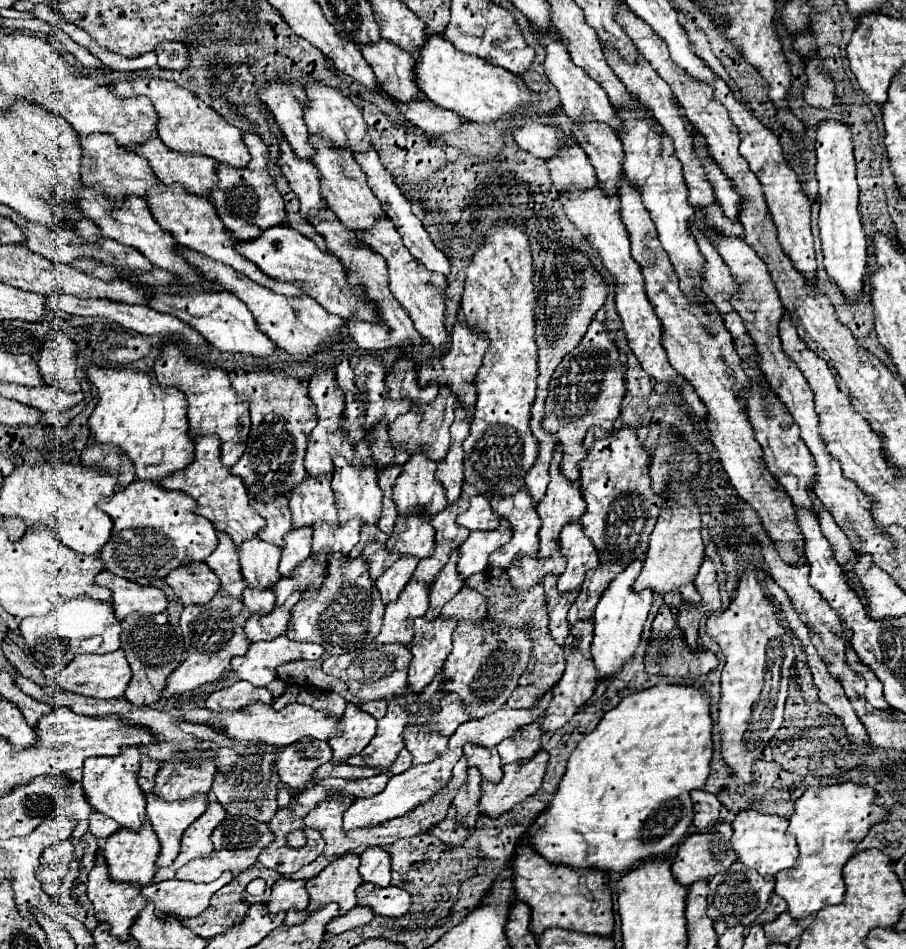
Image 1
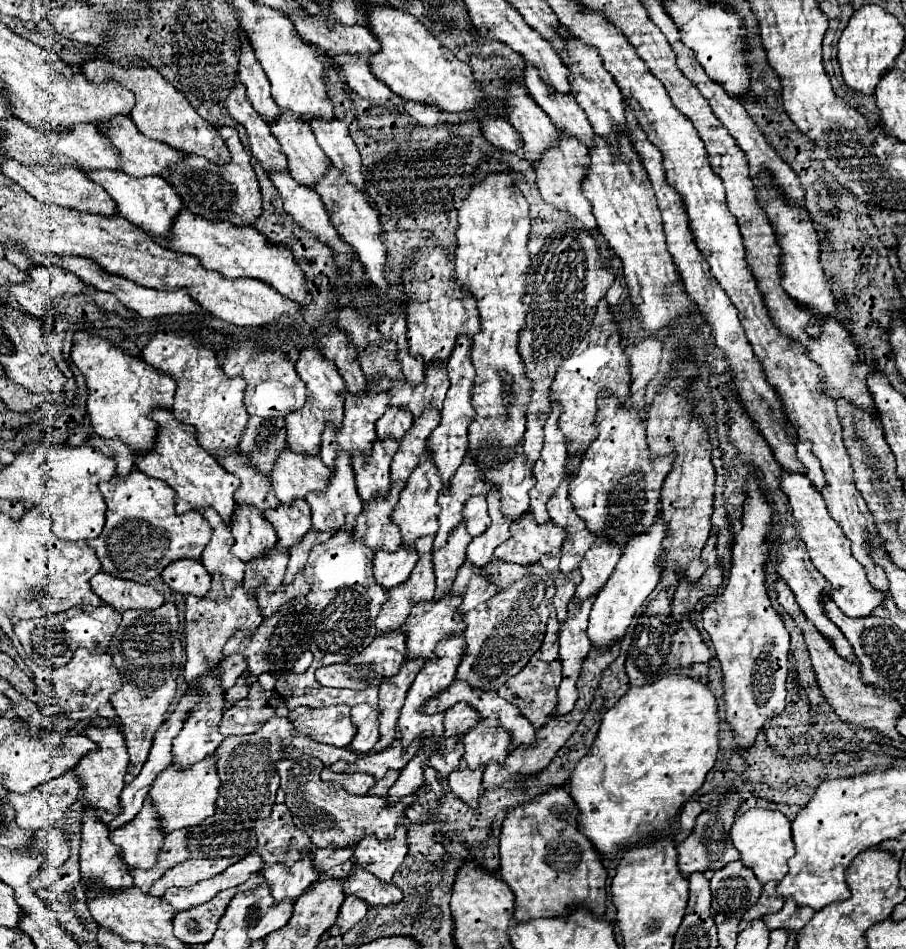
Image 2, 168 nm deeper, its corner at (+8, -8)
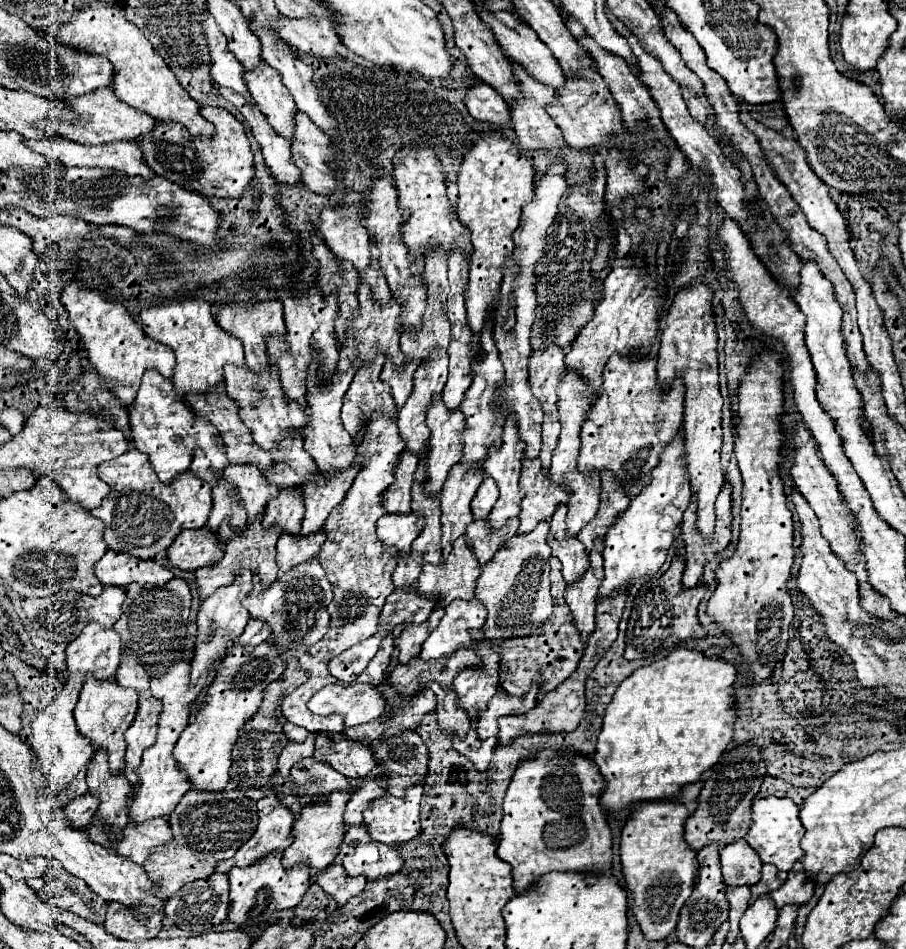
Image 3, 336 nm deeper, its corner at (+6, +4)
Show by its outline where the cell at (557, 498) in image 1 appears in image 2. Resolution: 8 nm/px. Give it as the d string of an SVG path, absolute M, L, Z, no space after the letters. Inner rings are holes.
M553 403L545 423L545 443L533 467L537 483L531 489L529 497L531 497L531 511L539 523L545 523L549 519L545 503L553 495L553 491L559 487L565 475L563 467L567 461L567 445L565 445L565 435L557 425L559 415L561 415L561 405Z

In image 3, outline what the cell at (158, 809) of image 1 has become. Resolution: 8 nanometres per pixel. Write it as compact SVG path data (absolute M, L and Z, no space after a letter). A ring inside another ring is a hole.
M261 643L253 651L243 651L241 645L235 645L231 653L227 653L227 661L223 661L223 673L209 687L209 697L205 707L195 715L195 721L185 727L181 733L173 757L177 761L179 771L187 773L189 783L197 791L223 791L229 781L231 767L231 747L239 737L239 729L247 719L255 715L263 699L263 689L271 683L271 679L279 679L285 669L285 661L281 661L279 653L271 649L271 643Z

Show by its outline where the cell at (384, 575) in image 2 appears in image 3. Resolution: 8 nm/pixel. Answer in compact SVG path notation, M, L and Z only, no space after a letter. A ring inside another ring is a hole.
M413 513L405 517L393 517L393 515L383 515L377 521L377 537L381 539L383 547L397 547L397 559L405 559L411 553L411 541L419 537L423 529L423 519L415 517Z

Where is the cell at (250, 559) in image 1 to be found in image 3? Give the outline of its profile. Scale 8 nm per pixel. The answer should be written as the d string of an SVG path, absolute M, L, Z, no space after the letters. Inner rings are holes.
M229 463L223 471L223 479L235 489L239 501L247 511L247 521L253 523L255 519L265 513L267 503L279 495L279 489L267 481L257 469L255 463Z

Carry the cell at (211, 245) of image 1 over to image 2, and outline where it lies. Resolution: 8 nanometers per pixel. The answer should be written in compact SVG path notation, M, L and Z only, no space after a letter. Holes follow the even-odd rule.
M89 169L89 171L85 171L85 175L91 181L97 181L97 185L101 185L117 201L119 213L127 221L131 221L133 225L139 225L141 229L149 229L149 233L159 233L159 235L169 233L169 229L173 225L173 219L183 209L181 197L177 195L177 191L163 177L157 177L157 175L129 177L127 173L111 171L111 169L99 169L99 171Z

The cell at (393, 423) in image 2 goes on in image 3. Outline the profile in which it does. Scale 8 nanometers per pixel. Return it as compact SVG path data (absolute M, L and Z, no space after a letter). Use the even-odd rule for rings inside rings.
M387 361L383 365L381 371L381 379L391 387L391 395L395 405L401 409L405 405L405 401L409 399L411 391L413 391L413 375L415 375L417 365L401 365L397 369L393 369L391 361Z

